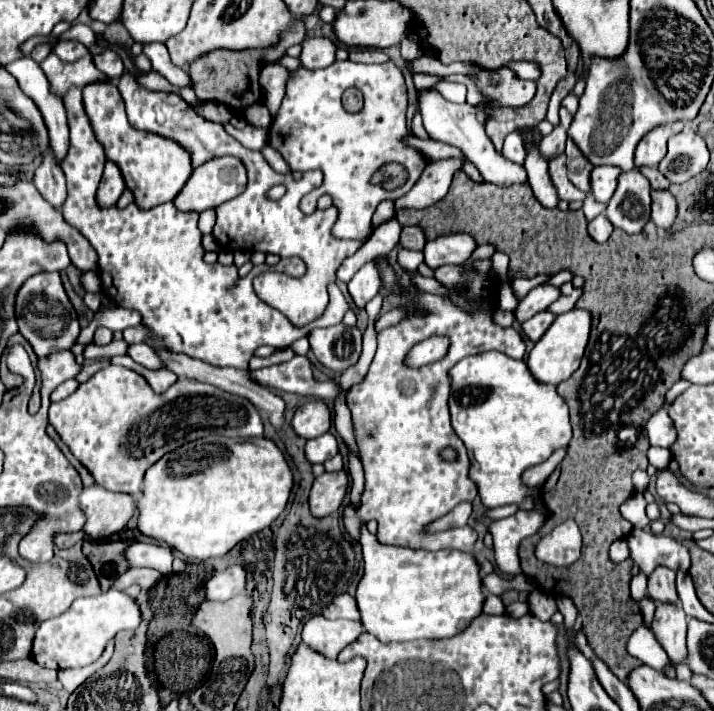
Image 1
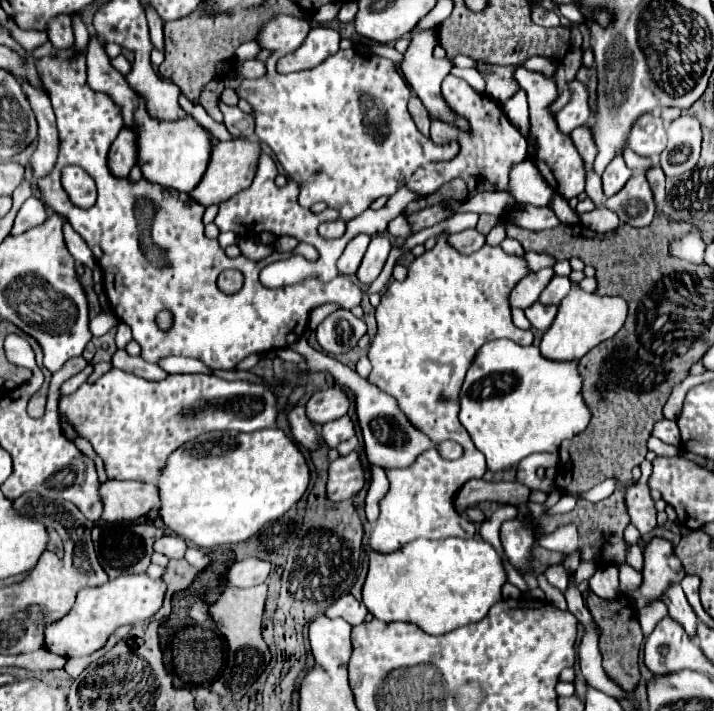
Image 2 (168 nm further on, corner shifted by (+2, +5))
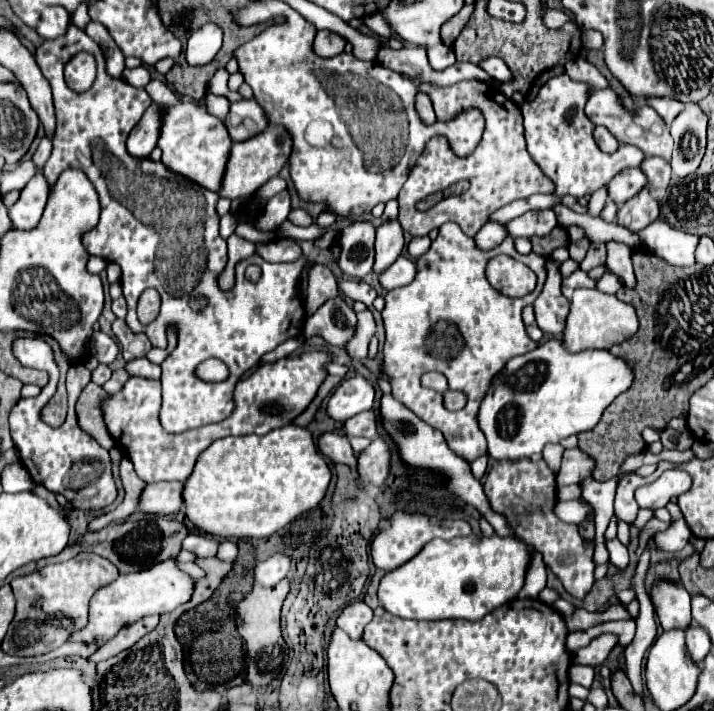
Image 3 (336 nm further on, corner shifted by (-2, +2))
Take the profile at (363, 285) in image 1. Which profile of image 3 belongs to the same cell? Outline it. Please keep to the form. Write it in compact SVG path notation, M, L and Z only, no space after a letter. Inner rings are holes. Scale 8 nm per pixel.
M386 221L376 229L376 261L374 273L386 271L402 253L404 235L398 221Z

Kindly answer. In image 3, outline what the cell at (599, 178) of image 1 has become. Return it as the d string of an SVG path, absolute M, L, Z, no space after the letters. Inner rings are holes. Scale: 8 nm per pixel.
M638 167L622 169L622 173L618 173L618 177L614 177L608 183L608 197L620 207L630 197L634 197L634 193L638 193L638 189L642 189L644 185L646 185L646 175Z

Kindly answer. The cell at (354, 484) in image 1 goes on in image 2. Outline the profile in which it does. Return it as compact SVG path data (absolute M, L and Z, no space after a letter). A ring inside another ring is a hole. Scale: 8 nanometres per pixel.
M414 540L402 550L398 550L398 554L374 554L374 550L370 550L370 570L362 590L362 602L378 620L414 622L428 634L444 634L460 626L480 622L490 610L490 606L502 598L502 586L506 584L506 580L508 576L504 570L502 556L494 550L492 544L484 540Z

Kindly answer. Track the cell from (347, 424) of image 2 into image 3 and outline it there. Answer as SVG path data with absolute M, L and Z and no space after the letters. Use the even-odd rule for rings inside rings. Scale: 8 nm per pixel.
M364 411L354 417L350 417L344 423L344 433L346 437L368 437L376 439L378 437L378 427L376 427L376 413L374 411Z

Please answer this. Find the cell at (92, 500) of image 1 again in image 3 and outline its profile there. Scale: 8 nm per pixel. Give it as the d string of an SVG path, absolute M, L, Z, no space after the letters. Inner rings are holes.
M150 483L142 489L138 503L146 515L170 515L182 509L182 483Z

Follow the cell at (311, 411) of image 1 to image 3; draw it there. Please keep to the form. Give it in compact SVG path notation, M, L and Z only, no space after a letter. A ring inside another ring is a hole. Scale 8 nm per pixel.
M352 375L342 381L340 387L330 395L326 413L334 421L346 421L356 413L368 411L374 405L374 387L360 375Z

